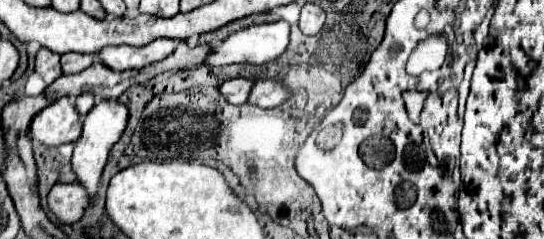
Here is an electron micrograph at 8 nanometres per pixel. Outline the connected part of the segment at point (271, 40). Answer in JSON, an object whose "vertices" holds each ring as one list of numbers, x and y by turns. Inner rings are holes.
{"vertices":[[283,19,241,29,213,45,213,53,207,59,207,65,265,65,275,61,289,45,289,29,291,25]]}

